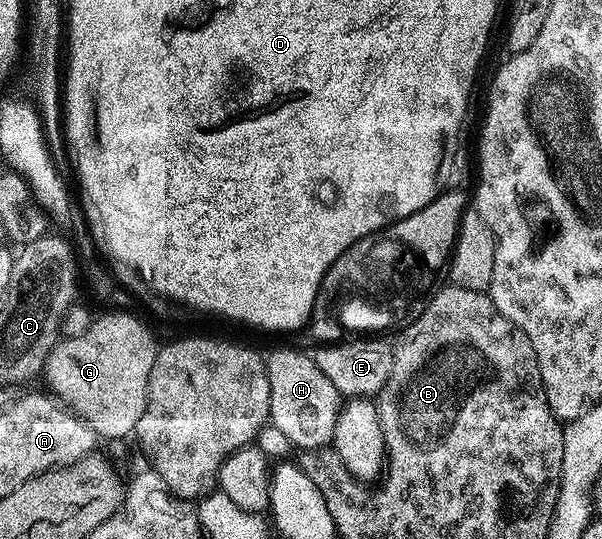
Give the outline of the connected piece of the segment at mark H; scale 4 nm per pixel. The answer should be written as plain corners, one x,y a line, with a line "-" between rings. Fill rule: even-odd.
282,347
271,355
265,356
266,372
268,373
268,385
270,386
270,417
269,422
274,424
287,440
298,449
309,449
312,447
325,447
334,438
336,429
336,417
343,405
343,396
338,394
336,385
320,373
316,361
309,354
302,351
293,351
290,347

